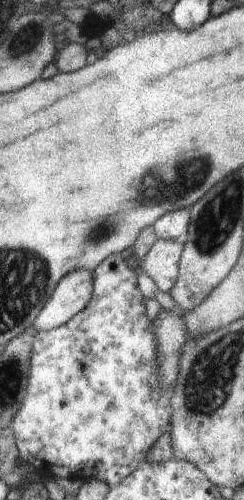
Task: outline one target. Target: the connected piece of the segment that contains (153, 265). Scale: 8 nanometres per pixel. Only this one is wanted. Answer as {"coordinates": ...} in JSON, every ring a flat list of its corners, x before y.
{"coordinates":[[159,238,141,259,139,268,151,277,159,290,169,292,179,279,183,249,179,241]]}

